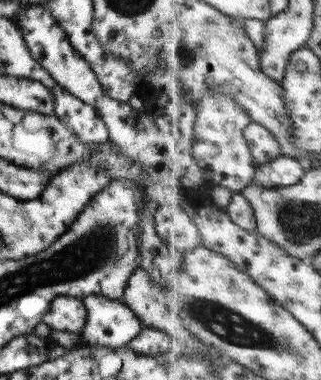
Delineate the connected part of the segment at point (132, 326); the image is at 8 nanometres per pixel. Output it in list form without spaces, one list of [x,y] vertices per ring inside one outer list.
[[[102,294],[86,295],[82,299],[86,307],[86,324],[80,330],[80,347],[126,347],[144,327],[122,300],[110,299]]]

